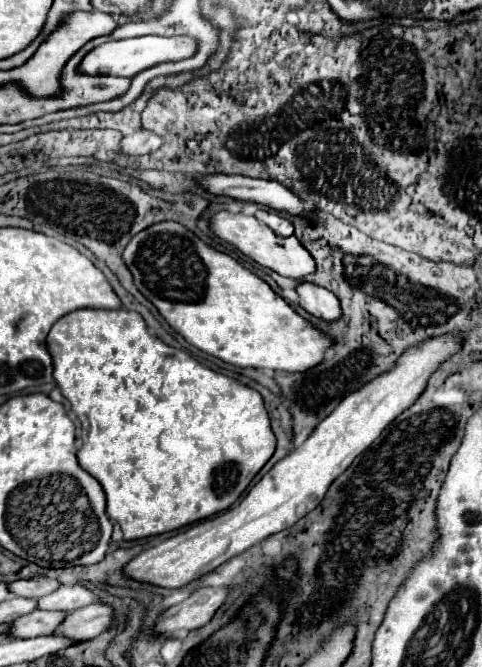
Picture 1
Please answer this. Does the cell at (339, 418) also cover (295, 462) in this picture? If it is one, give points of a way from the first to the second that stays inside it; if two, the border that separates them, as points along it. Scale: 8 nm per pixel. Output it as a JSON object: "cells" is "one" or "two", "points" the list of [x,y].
{"cells":"one","points":[[320,431]]}

